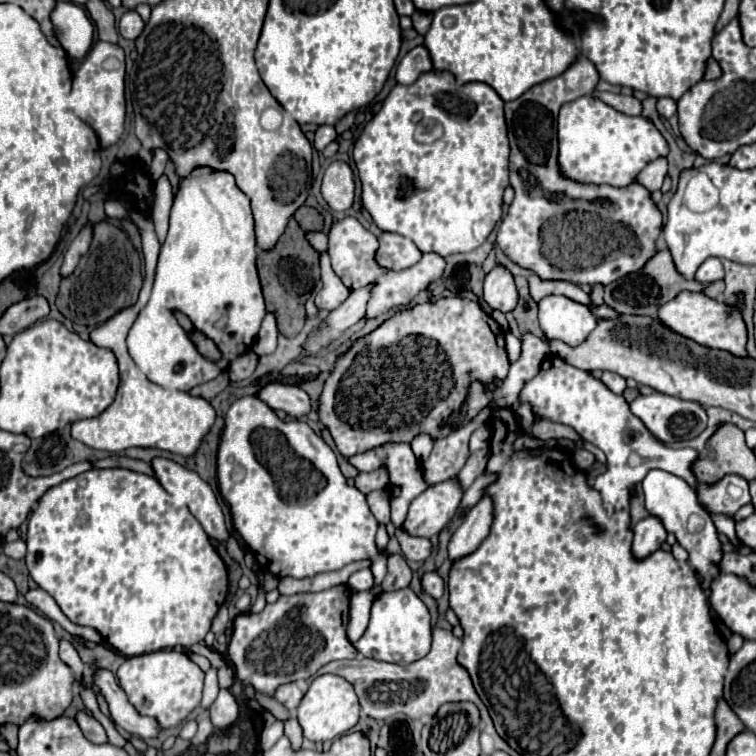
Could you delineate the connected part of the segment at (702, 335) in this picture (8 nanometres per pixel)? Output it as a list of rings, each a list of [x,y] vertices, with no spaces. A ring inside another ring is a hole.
[[[681,291],[675,299],[665,303],[657,311],[655,319],[661,321],[661,325],[669,327],[673,333],[679,333],[687,339],[693,339],[695,343],[701,343],[701,345],[713,347],[713,349],[723,349],[723,351],[729,351],[729,353],[739,355],[739,357],[747,357],[747,351],[745,351],[747,329],[745,329],[745,323],[741,319],[741,313],[731,311],[731,307],[727,307],[725,303],[711,299],[703,293]]]

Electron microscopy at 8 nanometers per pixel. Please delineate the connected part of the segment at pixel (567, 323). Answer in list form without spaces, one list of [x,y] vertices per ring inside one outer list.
[[[545,297],[539,301],[539,325],[547,341],[559,339],[577,347],[597,325],[589,307],[567,297]]]

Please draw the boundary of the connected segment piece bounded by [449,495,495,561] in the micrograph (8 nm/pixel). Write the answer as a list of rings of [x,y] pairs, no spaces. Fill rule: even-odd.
[[[483,495],[475,507],[465,515],[463,523],[453,531],[449,539],[449,559],[459,561],[471,555],[489,535],[493,523],[493,501],[489,495]]]

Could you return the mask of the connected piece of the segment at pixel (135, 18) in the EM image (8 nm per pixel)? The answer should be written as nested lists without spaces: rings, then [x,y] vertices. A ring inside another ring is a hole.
[[[127,11],[119,21],[119,33],[125,39],[137,39],[137,35],[143,31],[143,19],[137,11]]]

